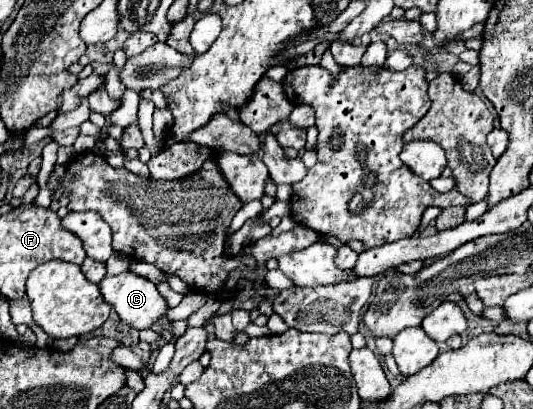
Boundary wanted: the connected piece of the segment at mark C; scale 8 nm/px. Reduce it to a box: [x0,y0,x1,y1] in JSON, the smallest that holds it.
[99,271,171,337]

